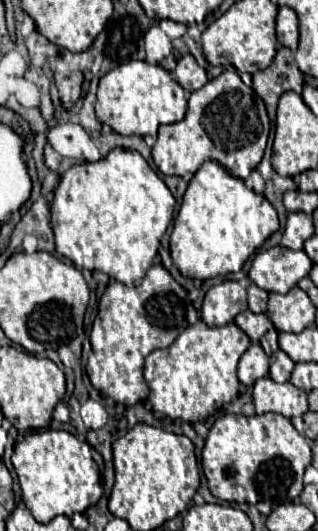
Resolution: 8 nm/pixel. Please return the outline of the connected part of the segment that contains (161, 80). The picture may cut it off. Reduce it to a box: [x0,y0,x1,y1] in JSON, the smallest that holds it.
[96,60,188,136]

